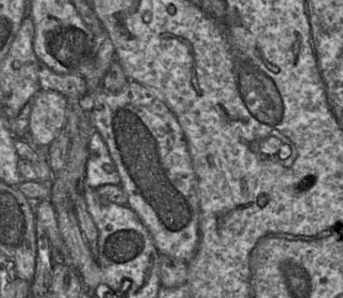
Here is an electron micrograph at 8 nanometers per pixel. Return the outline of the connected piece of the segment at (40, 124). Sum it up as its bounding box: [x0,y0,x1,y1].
[28,90,69,147]

